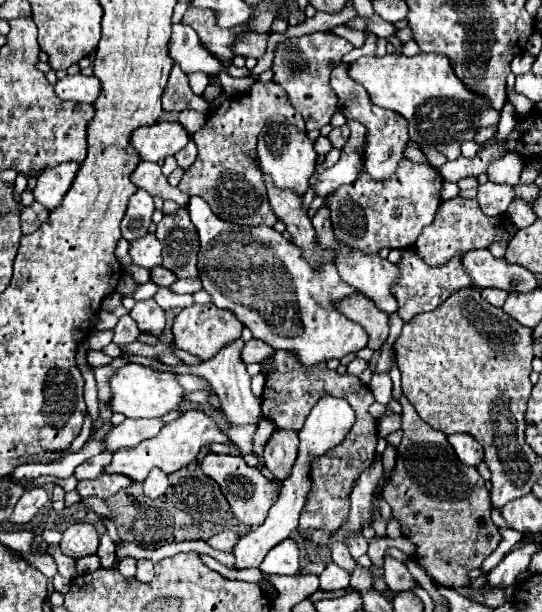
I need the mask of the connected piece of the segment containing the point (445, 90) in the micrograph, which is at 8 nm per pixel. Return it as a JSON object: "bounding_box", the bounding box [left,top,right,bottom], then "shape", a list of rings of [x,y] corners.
{"bounding_box":[348,54,498,160],"shape":[[[386,54],[382,58],[378,56],[362,56],[356,62],[350,64],[348,70],[350,78],[354,82],[360,82],[360,86],[366,88],[372,104],[380,106],[380,108],[388,108],[398,112],[400,116],[406,118],[408,122],[408,134],[410,140],[424,148],[424,146],[434,146],[436,150],[440,150],[448,160],[456,160],[460,158],[460,144],[464,140],[472,140],[476,130],[482,126],[494,126],[498,122],[498,112],[494,112],[492,108],[488,108],[488,100],[484,96],[476,96],[470,90],[464,88],[464,84],[460,80],[456,80],[456,74],[448,62],[448,58],[444,54],[416,54],[412,58],[404,56],[404,54]]]}

